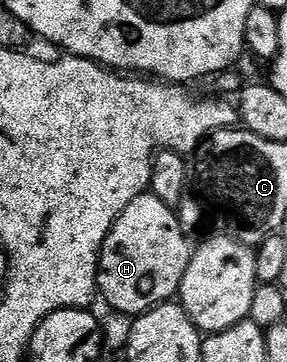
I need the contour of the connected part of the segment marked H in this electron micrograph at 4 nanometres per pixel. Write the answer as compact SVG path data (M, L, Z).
M146 191L122 211L102 247L100 273L96 276L99 296L108 300L110 308L131 315L171 302L179 294L193 252L177 210Z

